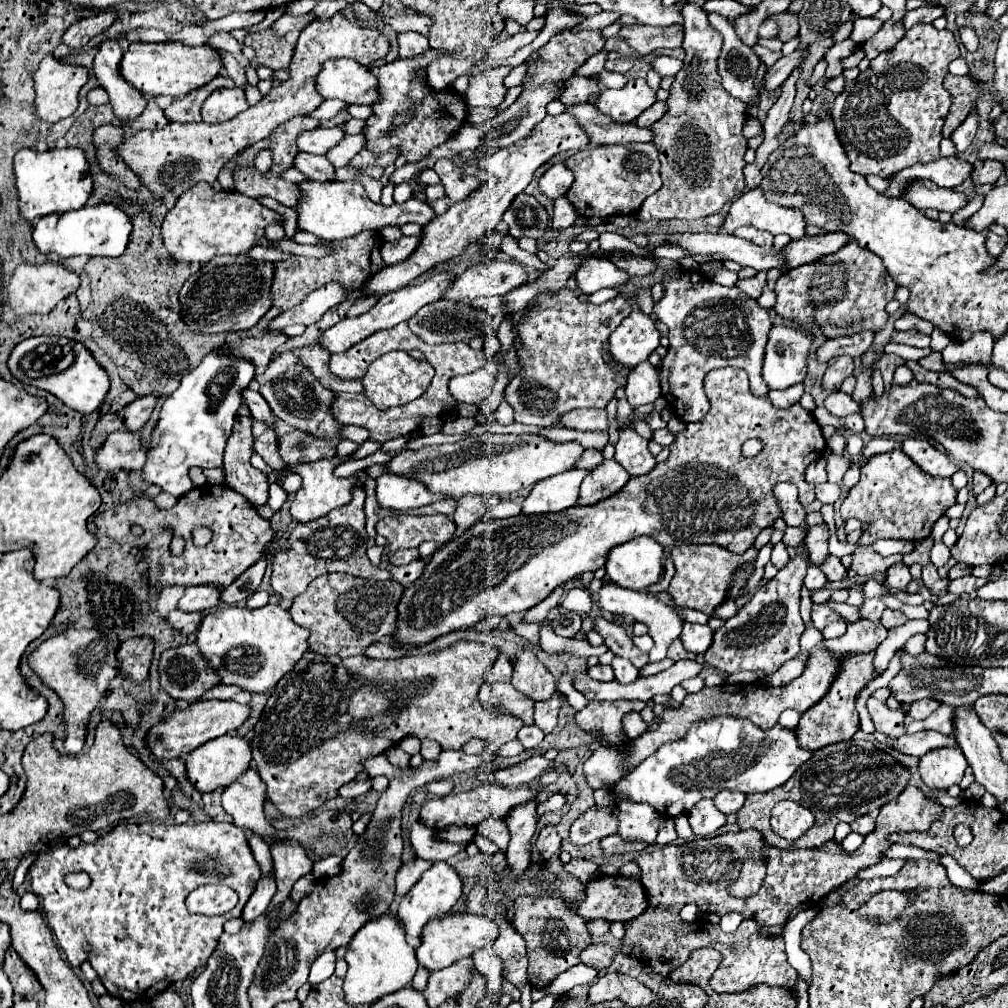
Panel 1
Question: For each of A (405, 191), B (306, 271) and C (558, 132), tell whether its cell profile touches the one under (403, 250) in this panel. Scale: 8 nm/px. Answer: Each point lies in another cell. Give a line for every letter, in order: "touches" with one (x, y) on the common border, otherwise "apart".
A: apart
B: touches (381, 255)
C: touches (406, 257)

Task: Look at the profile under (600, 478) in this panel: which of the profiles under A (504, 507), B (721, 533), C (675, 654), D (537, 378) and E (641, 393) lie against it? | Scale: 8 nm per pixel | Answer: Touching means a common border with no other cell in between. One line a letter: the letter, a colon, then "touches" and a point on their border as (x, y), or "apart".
A: apart
B: touches (607, 497)
C: apart
D: apart
E: apart

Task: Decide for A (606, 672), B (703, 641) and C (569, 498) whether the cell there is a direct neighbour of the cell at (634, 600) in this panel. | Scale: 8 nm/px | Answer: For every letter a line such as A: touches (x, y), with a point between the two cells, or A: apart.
A: apart
B: touches (681, 630)
C: apart

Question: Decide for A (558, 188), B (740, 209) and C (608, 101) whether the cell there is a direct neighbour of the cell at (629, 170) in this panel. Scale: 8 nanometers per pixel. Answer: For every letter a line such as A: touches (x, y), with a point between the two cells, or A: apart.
A: touches (572, 175)
B: apart
C: apart

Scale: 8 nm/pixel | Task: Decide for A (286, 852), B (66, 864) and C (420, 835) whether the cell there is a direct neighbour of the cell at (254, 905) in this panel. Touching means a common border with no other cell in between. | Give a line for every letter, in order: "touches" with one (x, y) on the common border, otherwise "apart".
A: touches (275, 891)
B: touches (250, 895)
C: apart

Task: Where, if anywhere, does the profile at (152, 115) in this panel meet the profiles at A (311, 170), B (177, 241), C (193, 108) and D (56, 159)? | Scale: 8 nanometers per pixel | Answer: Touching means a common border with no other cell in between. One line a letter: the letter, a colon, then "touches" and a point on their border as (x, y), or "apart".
A: apart
B: apart
C: touches (165, 116)
D: apart

